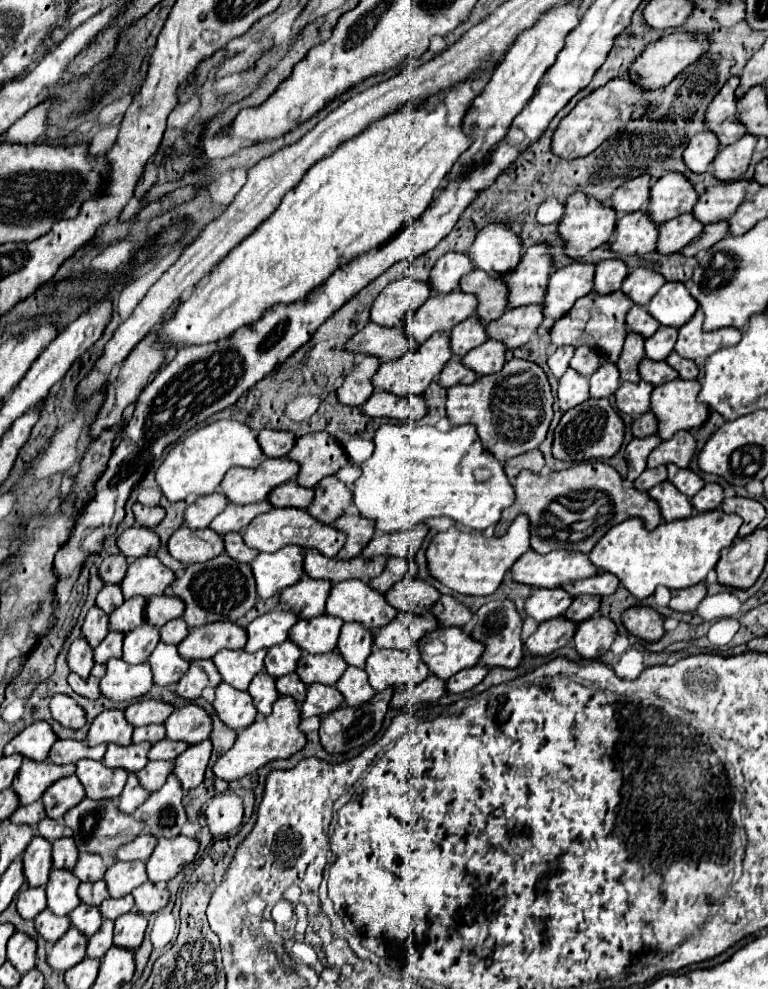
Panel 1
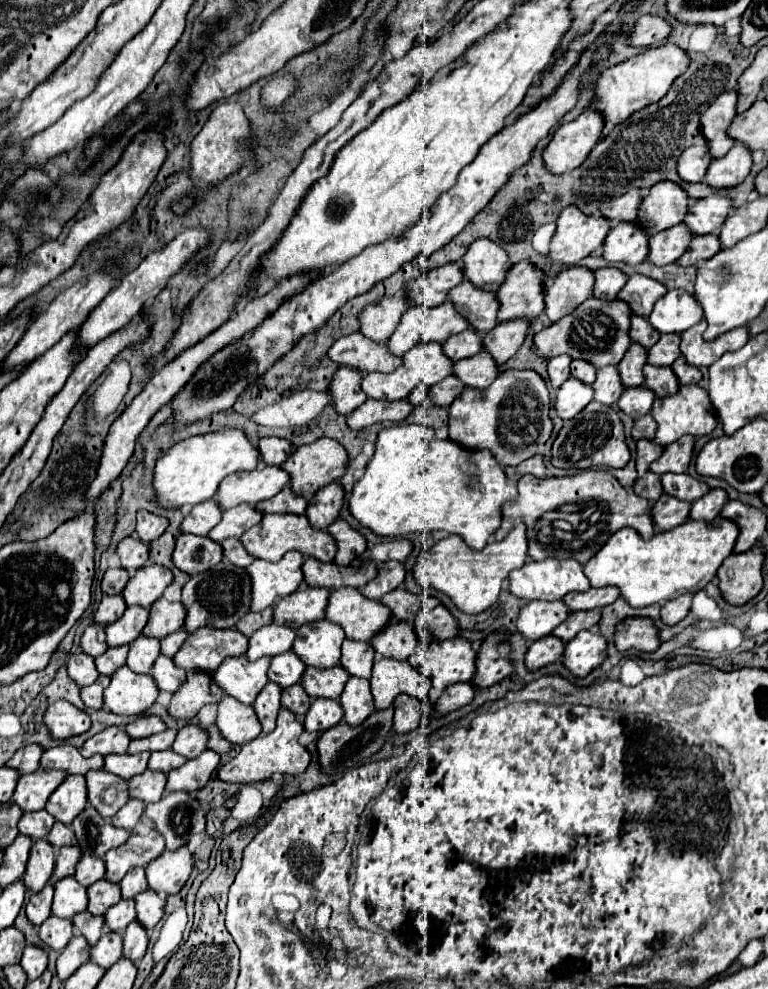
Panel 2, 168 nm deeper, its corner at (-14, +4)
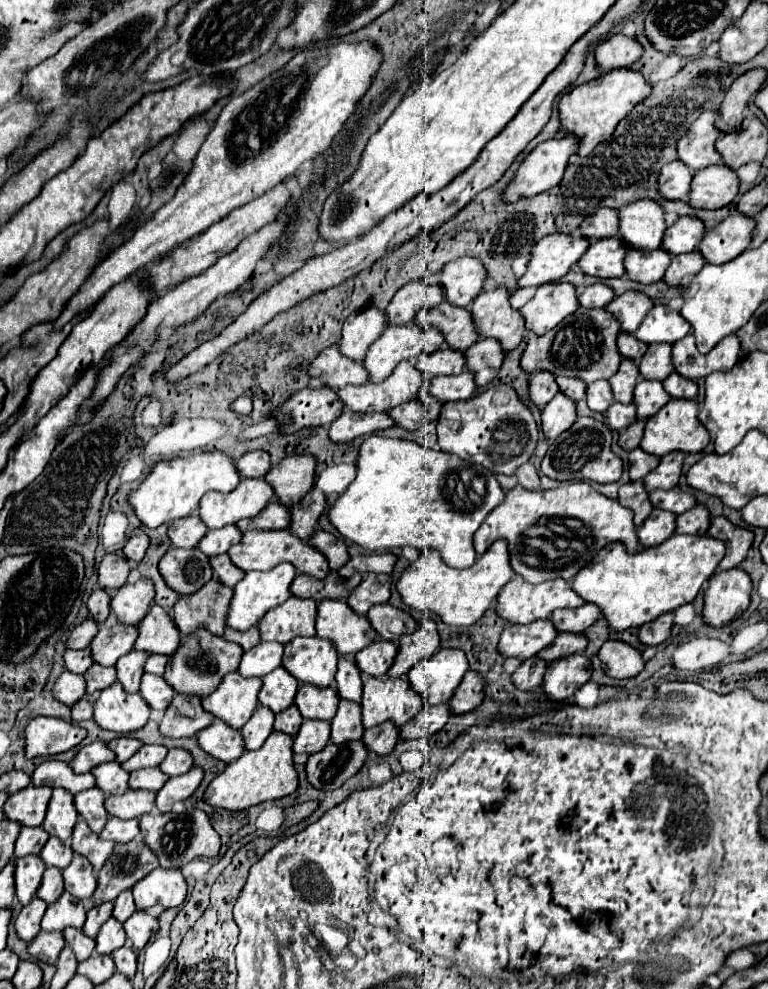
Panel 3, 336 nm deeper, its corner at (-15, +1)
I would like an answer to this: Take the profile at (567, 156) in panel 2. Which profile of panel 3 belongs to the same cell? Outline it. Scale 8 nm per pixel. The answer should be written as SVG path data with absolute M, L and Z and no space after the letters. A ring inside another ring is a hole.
M561 137L561 139L549 139L541 145L537 145L519 165L519 169L515 171L515 177L511 179L511 183L507 183L507 187L503 189L503 203L511 203L511 201L519 201L523 197L533 197L539 195L555 185L559 185L565 167L569 163L569 157L575 155L579 147L579 141L575 137Z

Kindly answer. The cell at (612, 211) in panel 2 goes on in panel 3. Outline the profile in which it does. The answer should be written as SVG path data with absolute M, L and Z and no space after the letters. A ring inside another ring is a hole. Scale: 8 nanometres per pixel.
M603 207L597 213L593 213L593 215L583 219L583 223L579 225L579 235L589 239L589 241L615 237L617 235L617 227L619 227L617 211Z

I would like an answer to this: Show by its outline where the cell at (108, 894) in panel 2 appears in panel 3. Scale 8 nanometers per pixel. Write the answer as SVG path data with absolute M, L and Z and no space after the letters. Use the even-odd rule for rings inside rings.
M103 903L103 905L97 905L87 911L87 921L83 925L83 933L87 937L91 937L91 939L97 937L101 925L111 917L111 907L113 907L113 903Z

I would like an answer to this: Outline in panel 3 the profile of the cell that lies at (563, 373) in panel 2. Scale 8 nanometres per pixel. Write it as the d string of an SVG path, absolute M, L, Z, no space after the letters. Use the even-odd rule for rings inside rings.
M537 371L529 377L529 401L543 409L559 391L555 383L555 375L549 371Z

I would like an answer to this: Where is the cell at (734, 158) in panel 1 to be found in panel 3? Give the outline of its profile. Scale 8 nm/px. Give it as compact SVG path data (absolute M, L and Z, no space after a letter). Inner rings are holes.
M723 165L697 171L691 181L689 205L695 209L721 209L731 205L739 191L737 173Z

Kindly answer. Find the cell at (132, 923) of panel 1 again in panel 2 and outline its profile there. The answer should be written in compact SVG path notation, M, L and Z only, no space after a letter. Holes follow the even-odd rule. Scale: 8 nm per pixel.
M134 920L134 924L130 924L130 928L126 928L124 932L124 956L132 962L138 962L146 954L146 948L148 932L146 928L142 928L142 924L138 924L138 920Z

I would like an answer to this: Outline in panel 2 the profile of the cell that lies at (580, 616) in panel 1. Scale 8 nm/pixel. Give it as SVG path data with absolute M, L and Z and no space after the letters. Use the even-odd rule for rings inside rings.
M592 608L590 612L568 614L568 618L558 628L554 628L552 634L562 638L564 642L570 642L580 630L592 630L592 628L596 628L598 622L600 622L600 616L602 616L602 608Z

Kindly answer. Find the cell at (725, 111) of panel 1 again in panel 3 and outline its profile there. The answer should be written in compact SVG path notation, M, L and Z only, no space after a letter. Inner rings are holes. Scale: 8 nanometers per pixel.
M701 113L687 135L683 135L677 143L677 159L683 161L691 171L701 171L721 161L721 155L715 151L715 139L723 133L715 127L715 119L717 113Z

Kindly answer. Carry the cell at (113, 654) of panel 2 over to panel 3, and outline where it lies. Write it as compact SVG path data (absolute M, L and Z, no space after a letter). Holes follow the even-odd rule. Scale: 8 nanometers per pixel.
M91 665L83 677L87 683L87 693L101 691L101 689L105 689L117 681L115 667L101 667L101 665Z

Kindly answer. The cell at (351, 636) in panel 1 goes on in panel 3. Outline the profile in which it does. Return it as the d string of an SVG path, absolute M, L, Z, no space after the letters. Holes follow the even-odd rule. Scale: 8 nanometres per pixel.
M339 661L339 669L335 675L335 689L339 699L347 699L359 703L361 699L361 673L353 661Z

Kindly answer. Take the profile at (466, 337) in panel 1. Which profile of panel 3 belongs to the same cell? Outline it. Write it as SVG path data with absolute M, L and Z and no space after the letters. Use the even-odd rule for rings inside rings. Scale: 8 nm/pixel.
M435 351L425 357L419 357L415 367L429 379L435 375L457 375L465 369L465 357L461 351Z

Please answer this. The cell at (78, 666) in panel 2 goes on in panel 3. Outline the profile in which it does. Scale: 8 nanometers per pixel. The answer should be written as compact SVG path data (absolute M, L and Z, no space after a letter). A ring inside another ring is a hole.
M63 671L63 675L53 685L53 697L59 703L67 705L67 707L75 705L83 695L85 695L85 679L83 679L83 675Z

